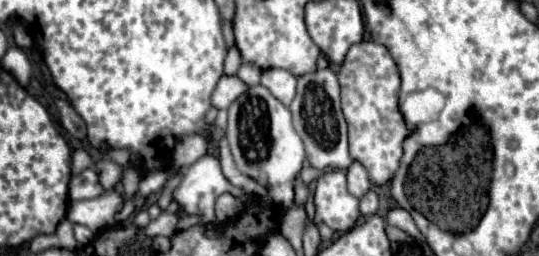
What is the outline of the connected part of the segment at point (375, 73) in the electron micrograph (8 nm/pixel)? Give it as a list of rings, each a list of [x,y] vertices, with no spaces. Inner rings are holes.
[[[375,41],[353,45],[339,71],[341,109],[349,123],[349,151],[359,161],[375,185],[391,181],[403,155],[401,143],[409,135],[399,111],[399,71],[387,49]],[[391,133],[391,155],[387,155],[387,139]]]

